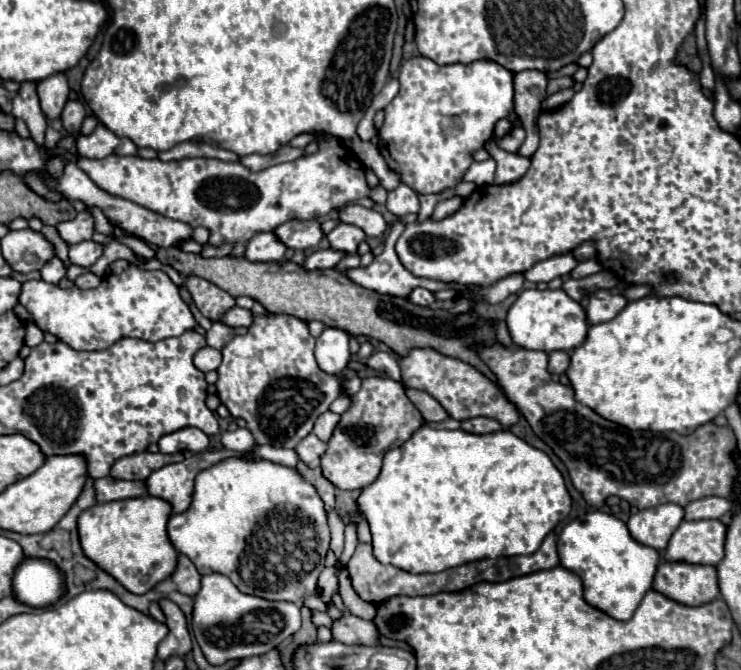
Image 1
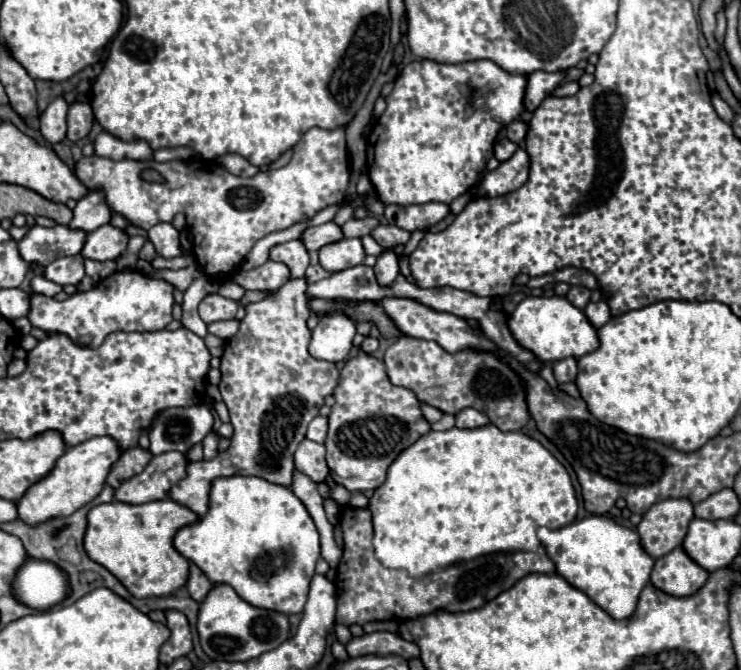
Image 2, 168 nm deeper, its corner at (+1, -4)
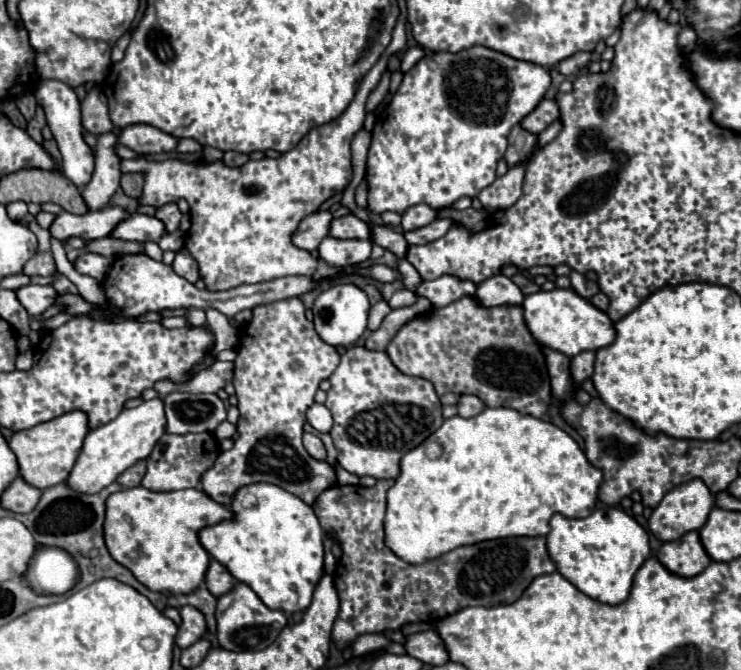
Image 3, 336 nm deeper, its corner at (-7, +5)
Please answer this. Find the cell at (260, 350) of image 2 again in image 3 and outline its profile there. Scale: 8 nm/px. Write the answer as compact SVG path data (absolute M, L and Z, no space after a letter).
M297 297L257 305L253 309L251 323L241 333L241 343L237 347L237 359L235 359L235 391L239 399L239 423L237 431L239 437L235 445L229 451L223 451L215 465L203 473L201 489L215 499L217 503L229 507L233 495L251 483L271 483L279 485L285 491L293 493L295 497L303 499L307 505L319 497L325 489L337 483L335 469L327 461L315 461L303 447L301 435L305 425L305 411L315 403L315 391L319 389L319 383L327 379L335 367L339 365L339 353L335 347L327 345L317 333L313 323L305 319L305 307Z

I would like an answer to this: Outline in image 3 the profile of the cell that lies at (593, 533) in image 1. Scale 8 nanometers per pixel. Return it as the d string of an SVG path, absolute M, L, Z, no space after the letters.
M601 507L583 519L569 519L555 513L549 525L551 531L545 537L547 553L565 579L591 599L607 605L617 605L627 599L633 575L651 555L645 529L631 515L617 507Z

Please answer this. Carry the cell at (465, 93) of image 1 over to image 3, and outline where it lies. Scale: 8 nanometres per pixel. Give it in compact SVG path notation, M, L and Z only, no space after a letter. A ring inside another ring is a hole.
M481 45L463 49L459 53L441 51L425 55L411 71L407 71L399 85L399 93L395 91L385 115L373 127L373 139L365 167L367 209L377 215L385 211L403 215L409 207L419 203L425 203L431 209L445 209L461 197L477 197L481 189L495 181L495 167L505 155L511 129L539 105L549 85L549 69L529 61L513 59ZM489 65L497 65L507 77L495 79L497 73L491 73Z

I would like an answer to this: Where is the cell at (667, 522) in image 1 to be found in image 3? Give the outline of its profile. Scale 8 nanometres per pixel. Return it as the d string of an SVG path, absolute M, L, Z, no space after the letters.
M687 481L687 485L677 485L663 497L663 501L653 509L649 517L649 529L651 533L661 541L675 541L683 533L701 529L709 517L709 511L713 509L713 493L703 485L703 481Z

